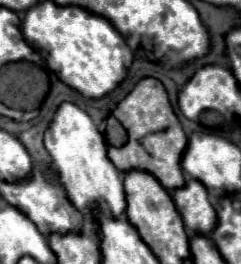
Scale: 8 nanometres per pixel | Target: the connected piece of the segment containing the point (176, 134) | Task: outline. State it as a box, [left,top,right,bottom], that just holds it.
[108,78,188,190]

